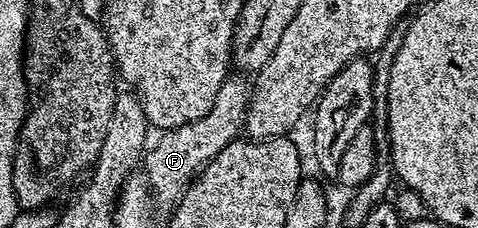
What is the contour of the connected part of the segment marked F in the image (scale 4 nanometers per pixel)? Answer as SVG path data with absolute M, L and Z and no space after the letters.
M236 77L225 79L215 97L215 105L206 115L199 117L199 121L191 121L164 132L161 139L148 148L143 158L143 173L154 196L161 203L172 204L180 199L206 164L242 134L245 115L249 112L250 94L250 84Z

